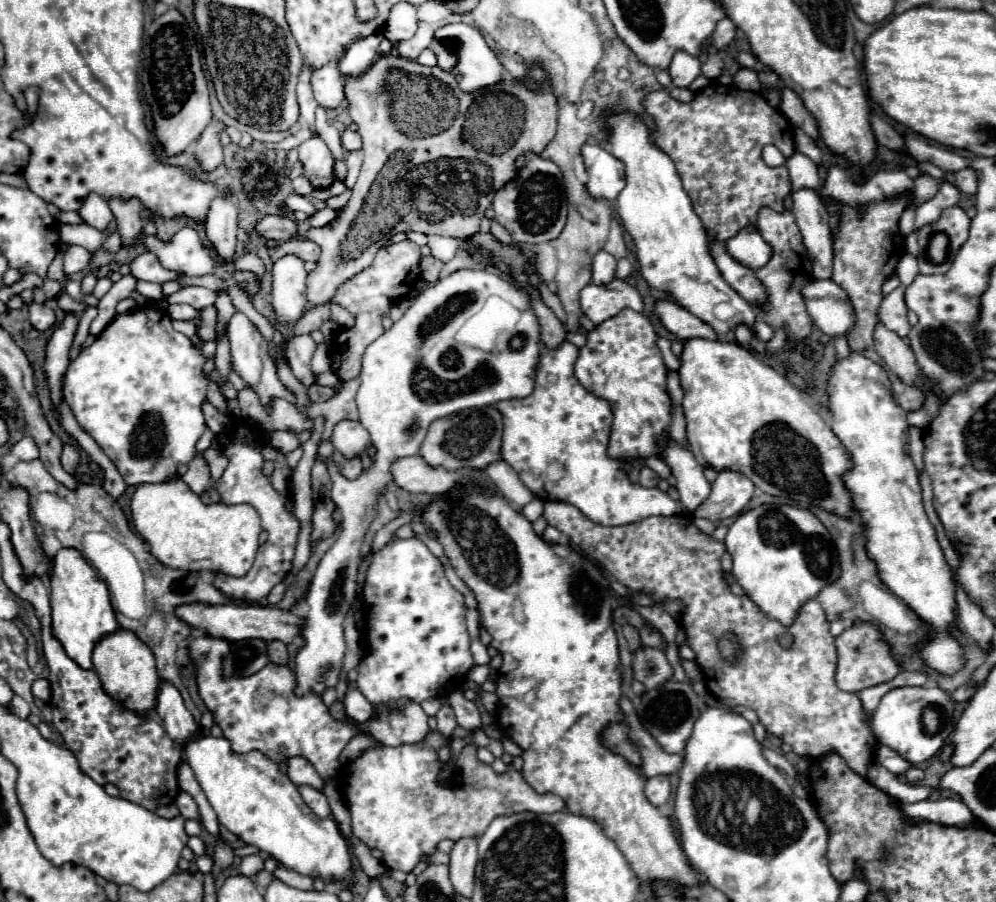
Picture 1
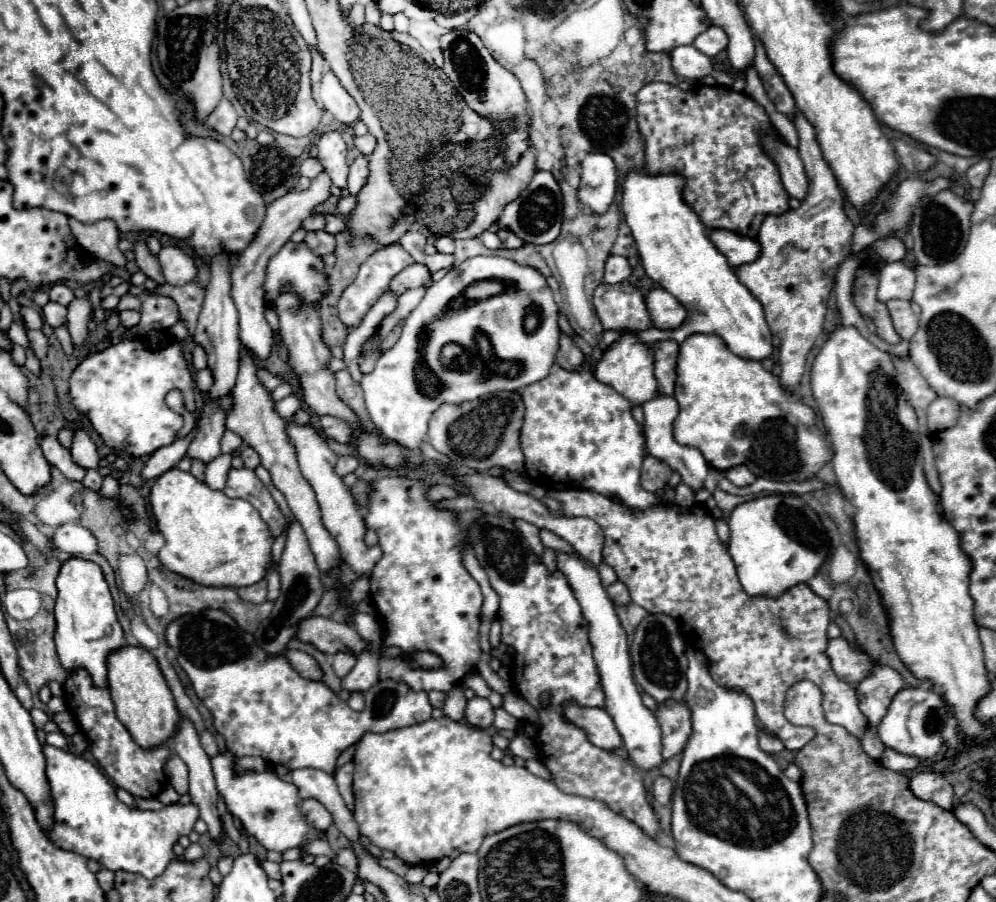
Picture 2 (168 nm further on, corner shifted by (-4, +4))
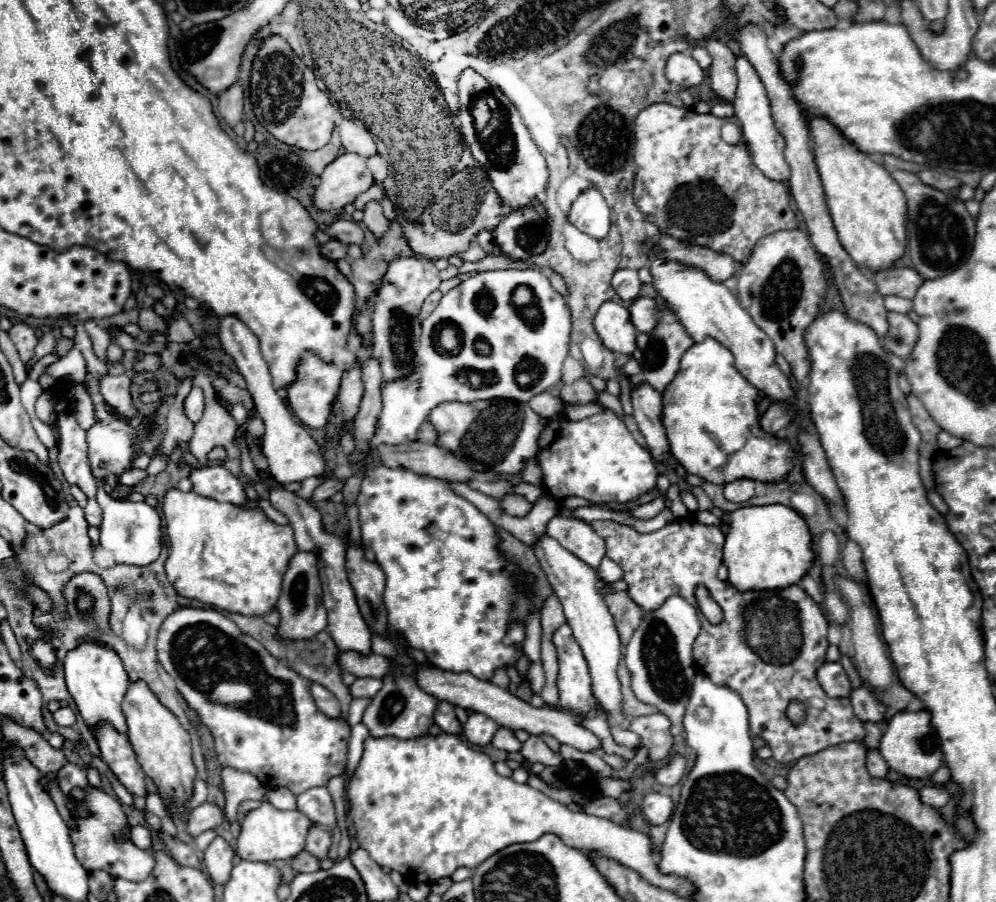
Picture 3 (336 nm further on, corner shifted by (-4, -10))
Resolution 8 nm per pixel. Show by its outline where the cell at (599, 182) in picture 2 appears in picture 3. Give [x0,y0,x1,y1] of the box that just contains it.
[568,185,610,239]

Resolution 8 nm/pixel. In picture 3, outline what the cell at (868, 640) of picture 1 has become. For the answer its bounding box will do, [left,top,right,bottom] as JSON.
[818,661,852,697]

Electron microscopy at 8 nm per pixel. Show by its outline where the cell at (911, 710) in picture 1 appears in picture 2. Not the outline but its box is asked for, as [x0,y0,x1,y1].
[878,687,948,759]

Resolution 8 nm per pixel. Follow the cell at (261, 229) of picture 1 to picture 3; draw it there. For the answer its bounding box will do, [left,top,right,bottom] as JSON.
[326,219,364,245]

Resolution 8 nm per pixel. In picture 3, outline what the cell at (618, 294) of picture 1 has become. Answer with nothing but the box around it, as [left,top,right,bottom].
[594,301,636,353]

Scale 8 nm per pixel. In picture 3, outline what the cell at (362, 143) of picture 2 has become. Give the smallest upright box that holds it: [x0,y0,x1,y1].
[366,155,388,183]

